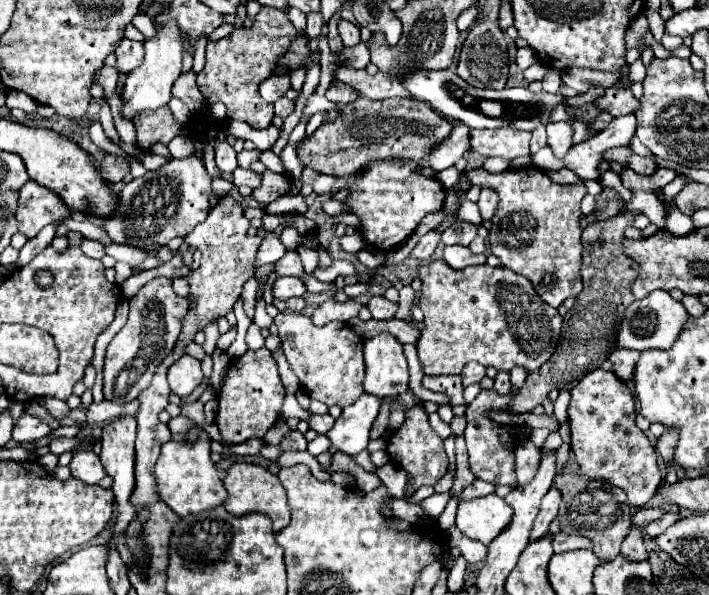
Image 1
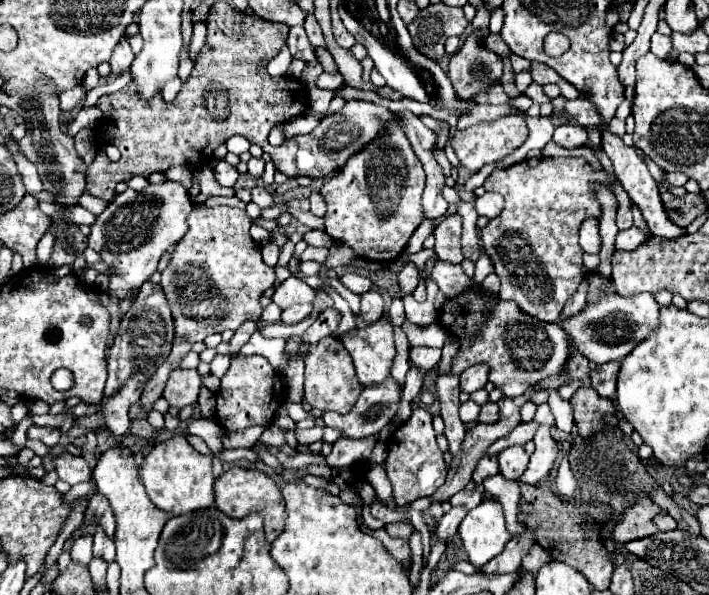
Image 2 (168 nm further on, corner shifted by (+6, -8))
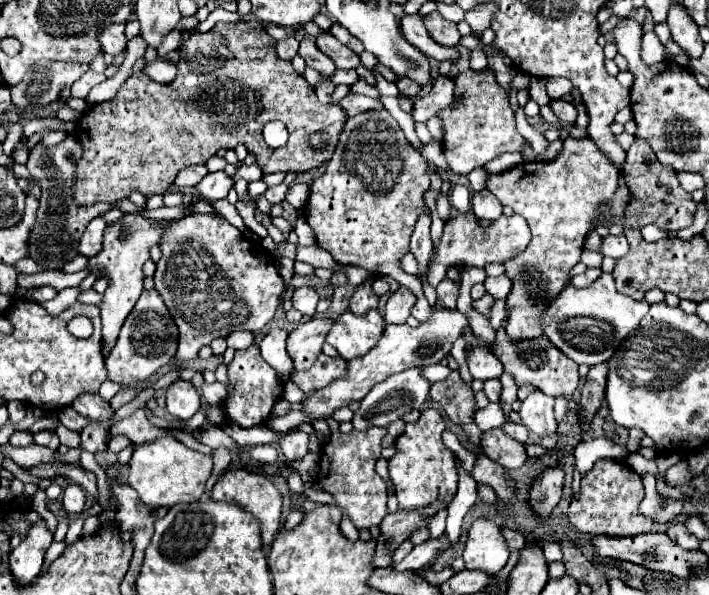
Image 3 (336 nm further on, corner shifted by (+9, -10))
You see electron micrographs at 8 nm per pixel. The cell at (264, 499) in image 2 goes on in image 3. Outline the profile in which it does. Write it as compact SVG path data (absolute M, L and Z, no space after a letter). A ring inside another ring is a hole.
M229 468L213 486L211 490L211 500L221 500L221 502L231 502L237 504L239 508L251 512L255 518L259 518L261 522L261 532L263 532L263 544L269 546L275 538L275 534L281 528L281 494L279 490L273 486L271 480L267 480L261 474L255 472L247 472L247 470L237 470L237 468Z

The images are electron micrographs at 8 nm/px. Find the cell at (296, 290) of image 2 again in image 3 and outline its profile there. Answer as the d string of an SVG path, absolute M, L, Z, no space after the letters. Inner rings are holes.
M301 286L301 288L295 290L295 294L293 294L291 300L293 300L293 308L295 310L299 310L307 318L313 318L315 308L317 308L317 302L319 302L319 294L315 292L315 288Z

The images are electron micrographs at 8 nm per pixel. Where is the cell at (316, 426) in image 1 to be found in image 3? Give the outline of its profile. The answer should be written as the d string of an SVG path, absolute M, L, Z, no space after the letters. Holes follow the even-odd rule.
M301 430L287 432L283 436L283 440L279 442L279 446L281 446L287 460L295 460L299 456L305 456L307 454L307 444L309 444L309 434L305 434Z

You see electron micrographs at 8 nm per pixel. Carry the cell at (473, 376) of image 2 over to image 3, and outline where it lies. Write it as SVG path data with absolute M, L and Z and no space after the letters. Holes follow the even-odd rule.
M471 329L465 330L463 334L465 339L465 348L467 352L467 366L473 378L479 380L489 380L489 378L499 378L503 374L503 364L501 360L491 352L489 346L481 346Z

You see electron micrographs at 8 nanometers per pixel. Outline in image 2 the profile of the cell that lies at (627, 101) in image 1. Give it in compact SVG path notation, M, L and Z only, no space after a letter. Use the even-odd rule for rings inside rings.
M568 100L566 102L566 112L570 116L574 116L574 120L580 124L580 126L600 126L602 122L602 116L600 112L596 110L594 104L590 104L588 100Z

